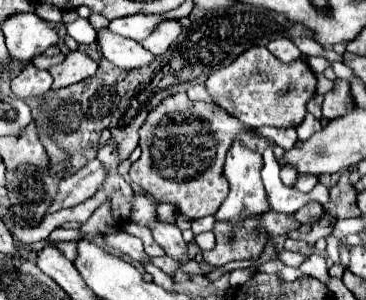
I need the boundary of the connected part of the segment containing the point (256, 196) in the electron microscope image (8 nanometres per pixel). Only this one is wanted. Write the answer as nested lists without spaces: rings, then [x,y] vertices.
[[[234,143],[226,155],[226,165],[224,173],[230,181],[230,193],[226,201],[220,205],[220,211],[216,211],[216,221],[226,221],[230,225],[240,225],[252,215],[262,215],[268,211],[268,201],[266,201],[266,191],[260,179],[260,169],[262,169],[262,155],[248,151],[240,143]]]

